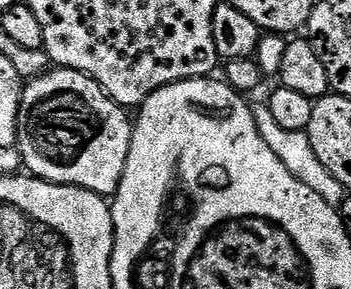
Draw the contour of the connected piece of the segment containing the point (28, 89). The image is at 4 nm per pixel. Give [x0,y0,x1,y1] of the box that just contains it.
[18,68,134,198]

